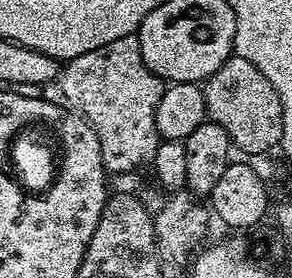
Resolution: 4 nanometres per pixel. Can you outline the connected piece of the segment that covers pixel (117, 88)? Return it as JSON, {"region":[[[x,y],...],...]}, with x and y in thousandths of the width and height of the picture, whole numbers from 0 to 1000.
{"region":[[[466,119],[432,126],[418,140],[390,140],[390,155],[363,155],[363,169],[332,169],[325,183],[295,183],[295,198],[267,198],[253,212],[216,223],[205,263],[171,299],[144,309],[144,342],[182,363],[199,385],[295,428],[295,442],[336,486],[336,514],[349,529],[349,586],[373,626],[452,622],[462,608],[517,597],[527,543],[541,543],[551,514],[548,475],[534,453],[534,403],[568,317],[558,277],[527,270],[514,241],[486,212],[497,165]]]}

